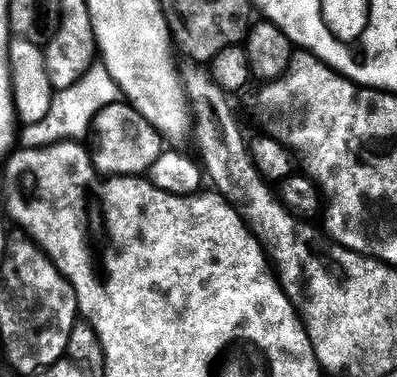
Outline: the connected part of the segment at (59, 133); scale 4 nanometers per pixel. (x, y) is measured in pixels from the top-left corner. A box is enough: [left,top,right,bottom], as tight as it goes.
[21,64,120,148]

